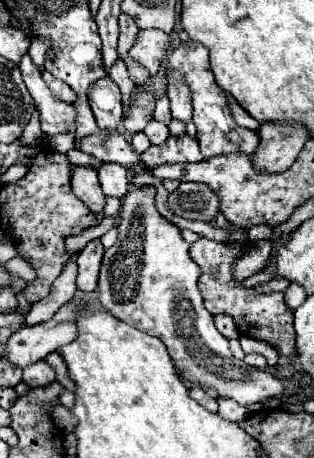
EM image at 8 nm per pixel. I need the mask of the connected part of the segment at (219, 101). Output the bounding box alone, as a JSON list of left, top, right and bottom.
[166,40,260,158]

